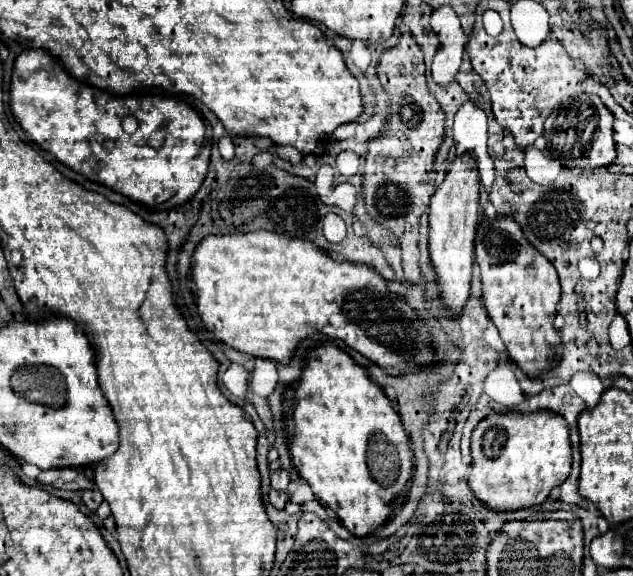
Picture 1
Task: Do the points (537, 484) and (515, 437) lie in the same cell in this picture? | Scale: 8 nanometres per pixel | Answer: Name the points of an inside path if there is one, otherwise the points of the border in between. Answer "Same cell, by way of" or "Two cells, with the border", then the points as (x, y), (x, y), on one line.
Same cell, by way of (528, 461)

